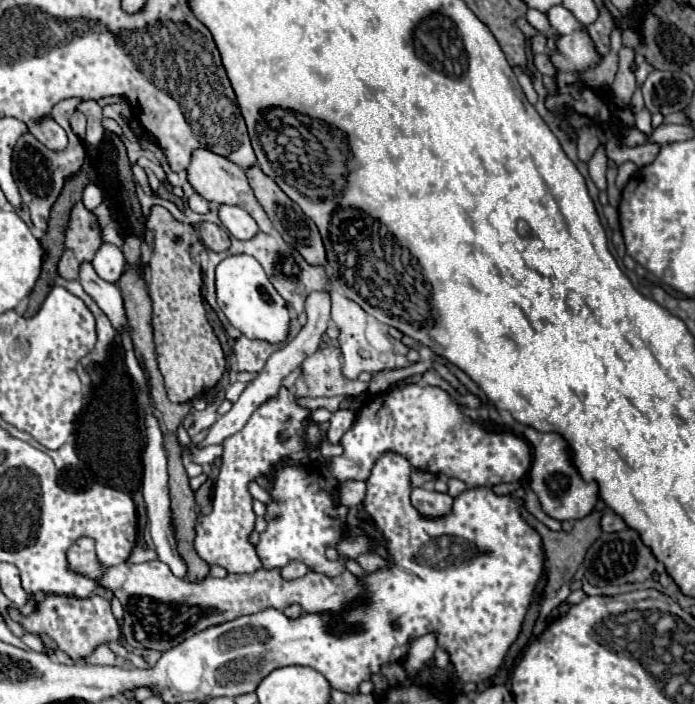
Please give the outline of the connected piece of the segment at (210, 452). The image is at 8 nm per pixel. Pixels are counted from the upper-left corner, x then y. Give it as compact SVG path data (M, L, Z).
M183 425L179 427L179 443L187 449L189 459L193 463L197 463L197 465L211 465L217 457L221 457L223 454L222 445L200 447L197 443L193 443L191 437L187 435L187 429Z

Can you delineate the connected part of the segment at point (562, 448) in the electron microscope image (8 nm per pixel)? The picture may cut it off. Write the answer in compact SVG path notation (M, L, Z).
M527 427L523 437L533 447L533 465L529 471L529 485L537 493L543 511L559 521L583 519L589 515L599 499L599 485L595 481L583 481L579 471L571 461L569 443L559 433L541 433L533 427Z

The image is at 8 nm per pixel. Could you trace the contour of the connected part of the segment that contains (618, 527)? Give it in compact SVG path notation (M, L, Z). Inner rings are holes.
M607 511L603 515L603 519L601 519L601 527L603 527L603 531L609 531L611 533L611 531L623 531L627 527L627 523L617 513Z

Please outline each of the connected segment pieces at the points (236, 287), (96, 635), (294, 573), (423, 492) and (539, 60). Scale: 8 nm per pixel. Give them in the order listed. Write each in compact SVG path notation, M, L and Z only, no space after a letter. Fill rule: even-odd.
M229 255L215 269L217 303L227 321L237 327L249 339L265 339L269 343L281 343L289 331L289 311L285 299L275 291L263 267L251 255Z
M47 595L41 603L37 603L37 607L29 615L23 615L19 609L7 609L7 615L35 637L39 635L51 637L57 649L67 653L73 661L83 661L99 645L119 639L119 629L111 613L111 605L107 599L99 595L91 595L87 599L77 599L67 595Z
M293 561L293 563L289 563L287 565L287 571L283 571L283 579L287 579L287 581L293 581L293 579L299 579L299 577L303 577L307 573L307 567L303 565L303 563L297 563L297 561Z
M413 489L411 503L419 511L419 515L425 515L429 519L437 519L441 515L447 515L453 507L453 497L443 495L429 489Z
M547 53L535 55L535 57L533 57L533 65L535 65L535 69L537 69L541 75L555 75L555 69L553 69L551 61L547 59Z

